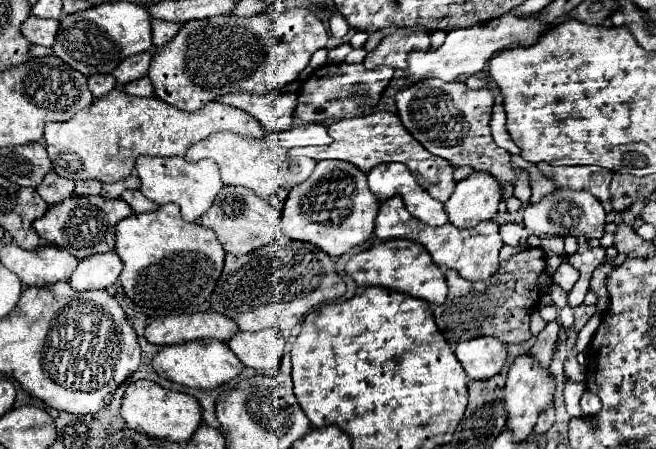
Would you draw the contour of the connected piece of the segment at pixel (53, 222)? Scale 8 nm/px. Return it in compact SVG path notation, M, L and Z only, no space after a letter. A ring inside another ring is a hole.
M70 197L58 205L52 205L48 213L36 223L32 223L32 229L50 245L64 247L70 251L76 259L86 259L96 253L108 253L114 251L114 225L132 215L132 209L122 199L104 199L104 197Z

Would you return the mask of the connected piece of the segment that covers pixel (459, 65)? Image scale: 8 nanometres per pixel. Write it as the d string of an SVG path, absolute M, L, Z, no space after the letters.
M510 11L498 19L492 19L488 23L478 23L476 27L468 29L456 29L446 35L446 41L440 49L436 51L412 51L408 55L408 81L420 81L428 77L452 81L462 75L474 75L480 73L486 63L500 53L502 49L512 49L512 47L528 47L532 45L546 29L552 29L552 23L542 23L538 21L538 15L522 15L520 11Z

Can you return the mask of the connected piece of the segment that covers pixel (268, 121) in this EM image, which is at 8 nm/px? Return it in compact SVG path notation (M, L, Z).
M272 91L268 95L252 95L252 93L228 93L220 99L220 103L238 107L260 121L260 125L268 133L276 133L292 127L294 109L296 109L296 93Z

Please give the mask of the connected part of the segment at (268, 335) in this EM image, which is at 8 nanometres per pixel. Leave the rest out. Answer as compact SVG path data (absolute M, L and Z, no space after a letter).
M264 329L258 333L240 331L234 339L228 341L228 347L238 355L244 367L270 371L274 367L280 367L284 337L276 329Z

